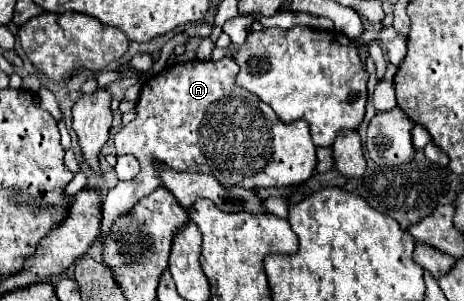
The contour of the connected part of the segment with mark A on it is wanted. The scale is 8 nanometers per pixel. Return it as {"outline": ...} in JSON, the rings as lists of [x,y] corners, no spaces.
{"outline":[[[231,56],[217,62],[193,60],[169,66],[143,84],[135,120],[113,138],[119,154],[133,154],[141,162],[141,172],[131,182],[119,182],[105,196],[101,238],[119,216],[127,216],[143,196],[157,188],[153,162],[163,162],[179,172],[215,176],[223,188],[239,182],[249,190],[293,186],[313,176],[317,156],[309,124],[305,120],[283,124],[265,102],[235,84],[237,72],[239,66]]]}

